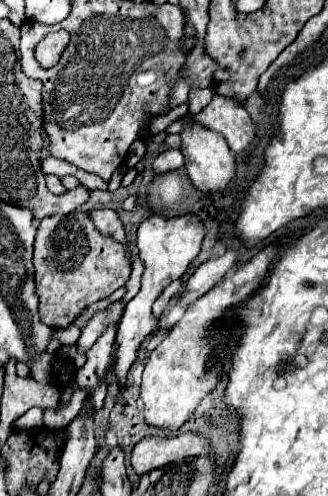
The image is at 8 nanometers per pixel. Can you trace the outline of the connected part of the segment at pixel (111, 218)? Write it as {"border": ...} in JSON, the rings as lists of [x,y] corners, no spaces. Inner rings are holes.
{"border":[[[88,210],[86,214],[92,218],[96,230],[100,230],[100,234],[110,234],[116,242],[126,246],[124,226],[114,210]]]}

